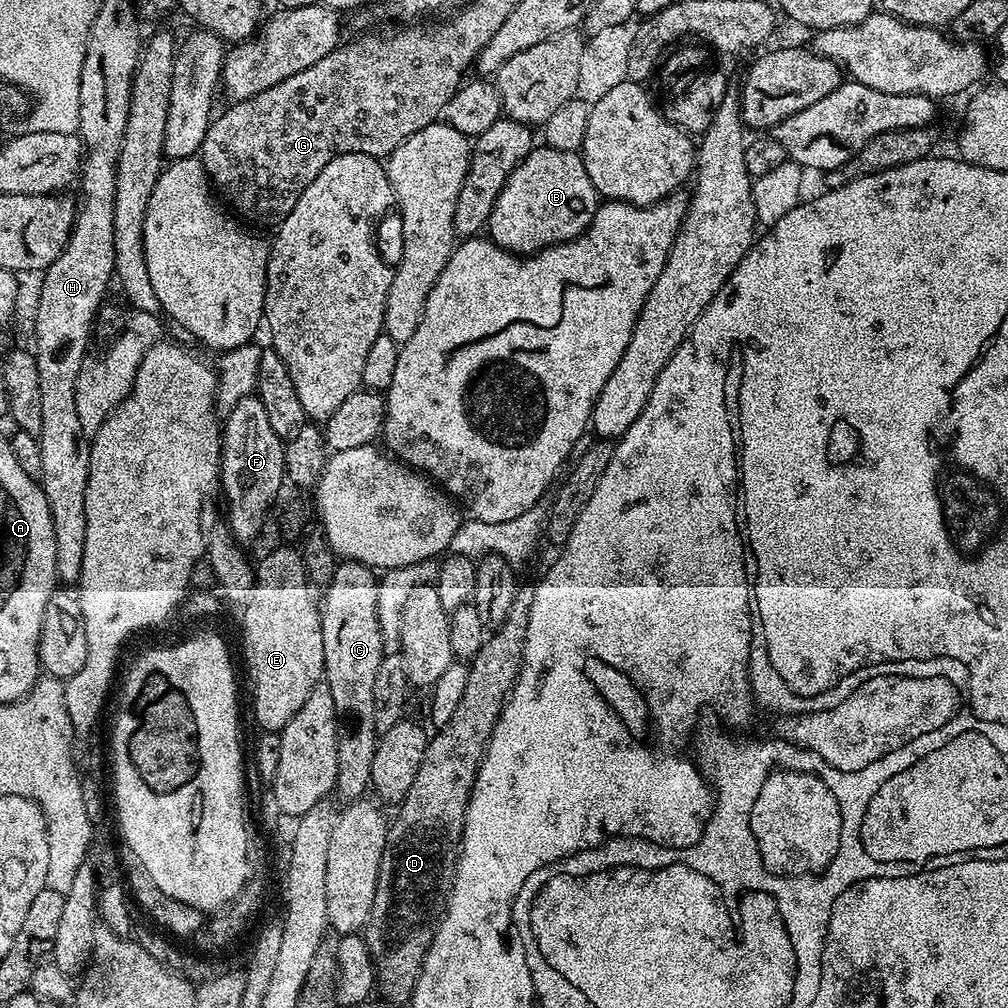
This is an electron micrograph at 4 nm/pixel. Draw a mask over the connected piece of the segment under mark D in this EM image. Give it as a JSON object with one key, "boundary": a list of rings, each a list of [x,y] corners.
{"boundary":[[[521,583],[517,587],[514,606],[510,606],[506,622],[489,635],[482,650],[478,652],[475,660],[471,661],[466,678],[466,694],[462,694],[462,702],[458,702],[458,710],[454,710],[454,718],[450,718],[445,728],[439,729],[429,739],[422,766],[418,766],[418,774],[414,774],[410,790],[404,799],[399,801],[400,813],[397,814],[396,820],[394,816],[391,821],[388,845],[380,863],[372,916],[364,925],[362,935],[368,953],[372,956],[372,963],[376,966],[376,988],[392,1004],[407,1005],[411,1001],[418,978],[422,974],[424,959],[440,926],[440,917],[445,911],[448,896],[452,893],[456,863],[460,860],[460,849],[464,842],[466,812],[472,787],[476,782],[476,771],[484,761],[484,752],[488,749],[494,726],[502,714],[505,702],[512,694],[520,667],[524,665],[528,615],[530,606],[534,606],[535,593],[536,589],[531,583]]]}

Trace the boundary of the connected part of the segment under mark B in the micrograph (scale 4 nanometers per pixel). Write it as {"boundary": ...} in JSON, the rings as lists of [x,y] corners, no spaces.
{"boundary":[[[533,147],[532,153],[517,164],[504,184],[502,194],[488,219],[487,235],[507,252],[531,256],[553,244],[564,244],[588,229],[598,207],[598,193],[586,174],[580,152]]]}

